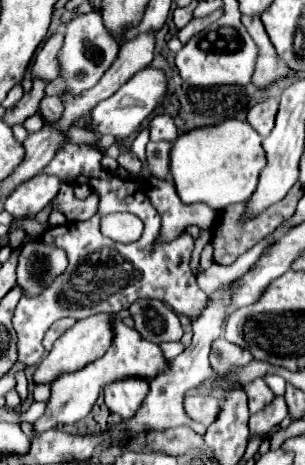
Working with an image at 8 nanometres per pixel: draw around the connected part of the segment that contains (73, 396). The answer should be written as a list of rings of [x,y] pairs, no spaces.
[[[114,316],[112,322],[114,322],[114,334],[116,334],[114,342],[112,342],[112,348],[100,360],[94,360],[92,364],[84,366],[78,372],[64,374],[62,378],[58,378],[52,384],[52,396],[48,400],[46,414],[40,420],[34,422],[34,430],[38,434],[44,432],[44,430],[50,430],[50,428],[56,428],[58,424],[76,424],[78,420],[86,418],[90,414],[92,406],[96,404],[98,394],[104,390],[104,386],[108,386],[108,384],[112,384],[116,380],[144,378],[144,380],[152,382],[154,376],[158,376],[160,372],[168,370],[170,360],[164,358],[160,346],[144,340],[134,328],[124,326],[118,316]]]

